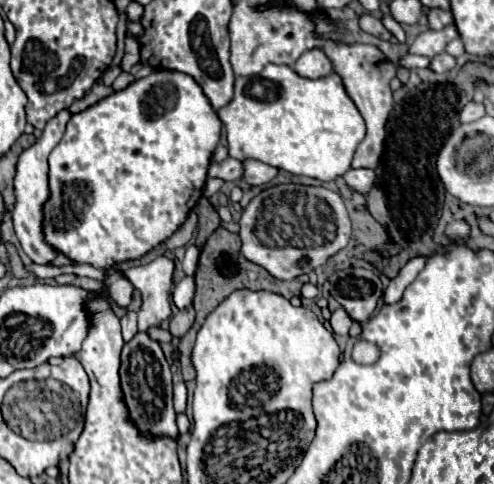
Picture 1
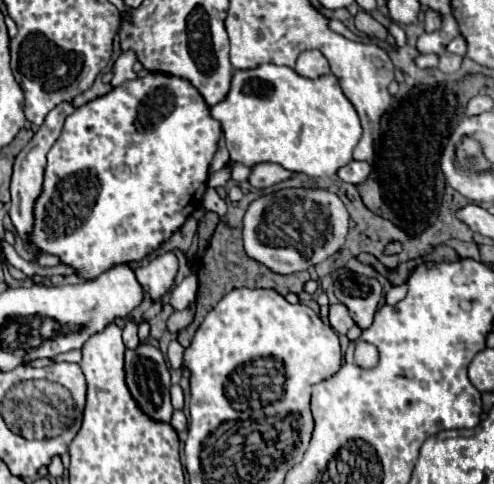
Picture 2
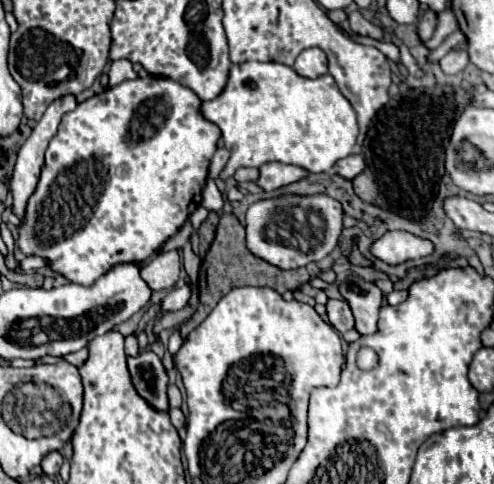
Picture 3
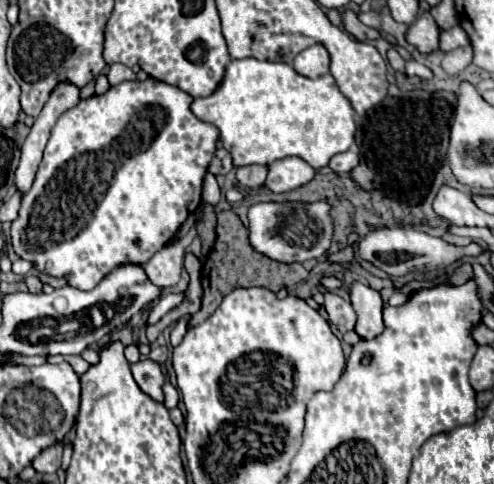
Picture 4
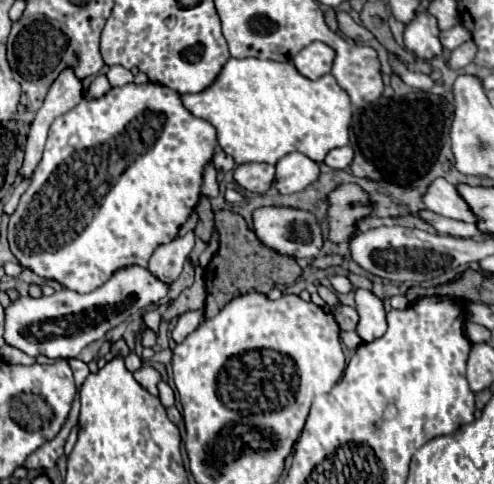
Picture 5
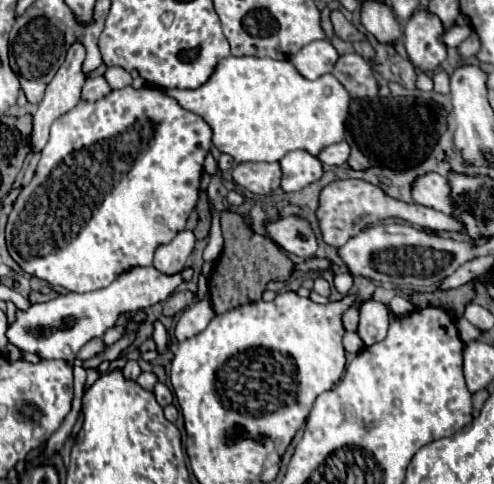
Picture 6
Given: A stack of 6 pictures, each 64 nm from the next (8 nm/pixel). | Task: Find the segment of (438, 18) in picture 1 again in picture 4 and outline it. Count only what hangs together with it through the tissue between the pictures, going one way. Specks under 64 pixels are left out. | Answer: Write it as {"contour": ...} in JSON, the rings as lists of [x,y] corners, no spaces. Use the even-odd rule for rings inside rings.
{"contour":[[[424,12],[422,16],[416,18],[416,22],[408,26],[406,42],[418,48],[422,54],[430,54],[438,50],[438,26],[432,20],[430,12]]]}

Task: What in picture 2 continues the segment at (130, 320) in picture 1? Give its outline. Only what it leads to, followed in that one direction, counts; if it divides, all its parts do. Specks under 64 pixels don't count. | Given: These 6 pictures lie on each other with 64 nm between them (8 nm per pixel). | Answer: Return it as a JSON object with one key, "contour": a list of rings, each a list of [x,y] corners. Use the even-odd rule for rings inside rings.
{"contour":[[[128,322],[128,324],[124,326],[124,330],[122,330],[122,332],[124,332],[124,346],[130,348],[130,350],[136,350],[138,344],[140,344],[136,330],[138,330],[138,326],[136,326],[134,322]]]}

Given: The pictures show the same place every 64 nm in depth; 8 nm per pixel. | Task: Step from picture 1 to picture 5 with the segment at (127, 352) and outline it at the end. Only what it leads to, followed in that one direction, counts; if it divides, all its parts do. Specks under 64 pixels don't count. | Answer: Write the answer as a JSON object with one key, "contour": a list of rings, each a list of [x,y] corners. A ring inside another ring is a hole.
{"contour":[[[142,366],[138,372],[134,372],[134,378],[136,378],[136,382],[138,382],[142,388],[146,388],[148,392],[152,392],[154,396],[158,394],[156,384],[160,382],[160,374],[158,374],[154,368],[150,368],[150,366]]]}

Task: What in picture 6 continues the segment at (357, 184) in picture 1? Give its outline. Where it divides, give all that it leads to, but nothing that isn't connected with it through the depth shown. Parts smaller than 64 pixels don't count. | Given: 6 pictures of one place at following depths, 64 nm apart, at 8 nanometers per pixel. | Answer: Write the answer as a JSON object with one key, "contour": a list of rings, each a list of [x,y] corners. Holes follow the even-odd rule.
{"contour":[[[338,142],[338,144],[330,144],[330,146],[322,148],[322,152],[318,154],[318,160],[322,164],[342,166],[348,160],[348,154],[350,154],[350,146],[346,142]]]}

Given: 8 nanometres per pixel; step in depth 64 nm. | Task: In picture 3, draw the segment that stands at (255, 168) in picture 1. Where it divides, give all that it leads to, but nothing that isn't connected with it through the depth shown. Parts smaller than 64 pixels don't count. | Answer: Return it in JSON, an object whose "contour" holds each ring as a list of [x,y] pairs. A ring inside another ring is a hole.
{"contour":[[[268,162],[264,166],[260,166],[260,178],[258,178],[258,186],[262,186],[264,190],[278,190],[282,186],[300,182],[304,178],[308,178],[310,172],[302,166],[294,166],[294,164],[280,164],[280,162]]]}

